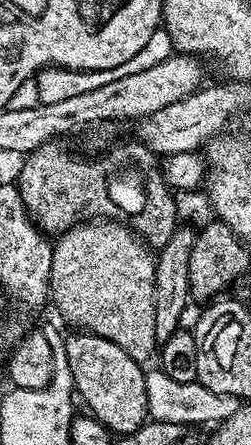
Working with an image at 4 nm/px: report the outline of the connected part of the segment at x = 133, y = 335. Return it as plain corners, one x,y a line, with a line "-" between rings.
95,218
85,220
83,224
77,224
75,228
69,228
67,232
62,233
53,241
54,249
52,250
52,274
50,275
50,294
49,303
54,303
56,311
62,315
62,320
66,324
71,324
71,329
79,332
91,332
100,338
108,338
108,342
116,342
116,346
120,346
120,350
124,350
124,354
128,354
128,358
139,362
146,362
150,355
155,355
156,349
159,347
156,338
156,286
154,285
154,261
155,253
149,244
142,241
142,237
134,231
133,227
117,224
114,218

